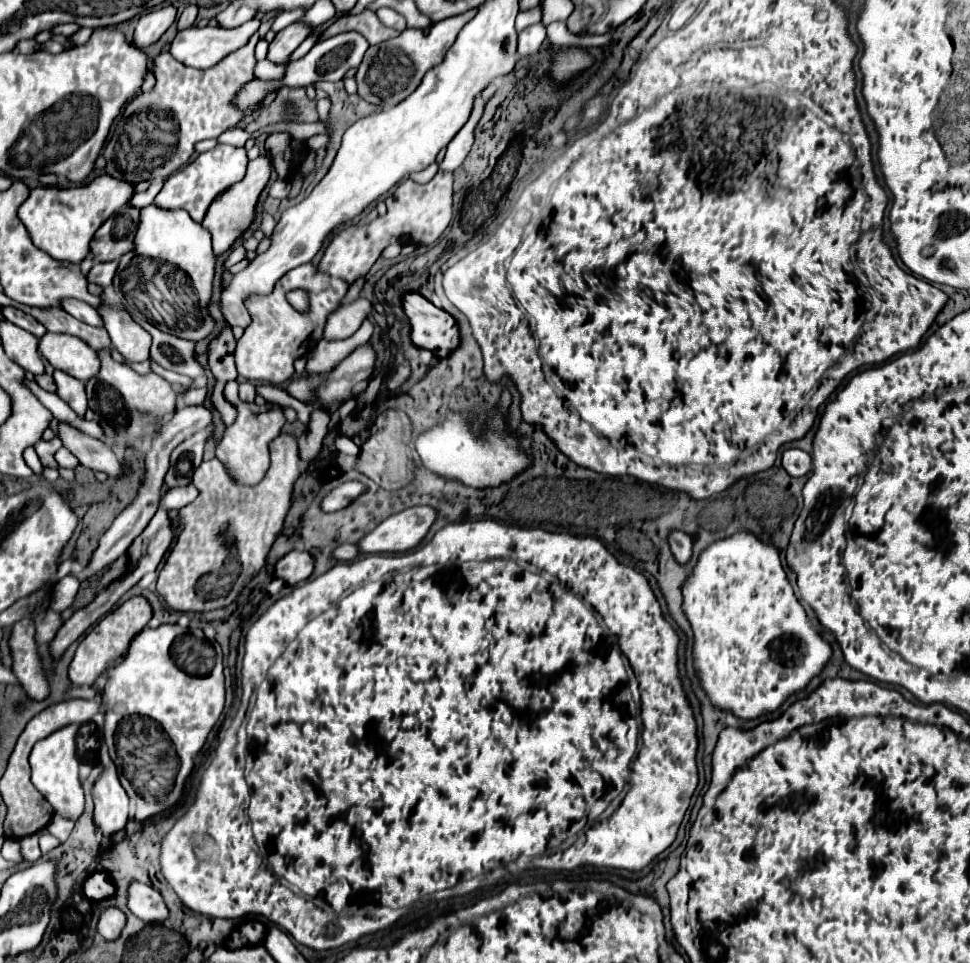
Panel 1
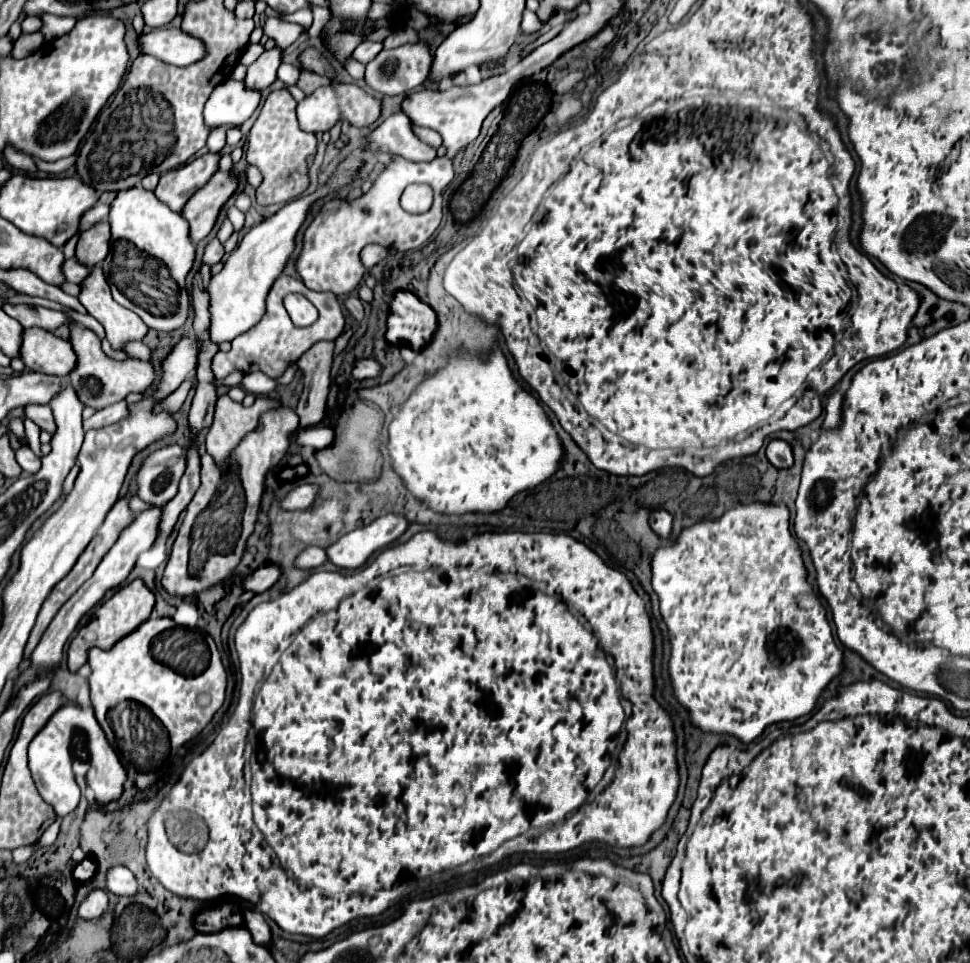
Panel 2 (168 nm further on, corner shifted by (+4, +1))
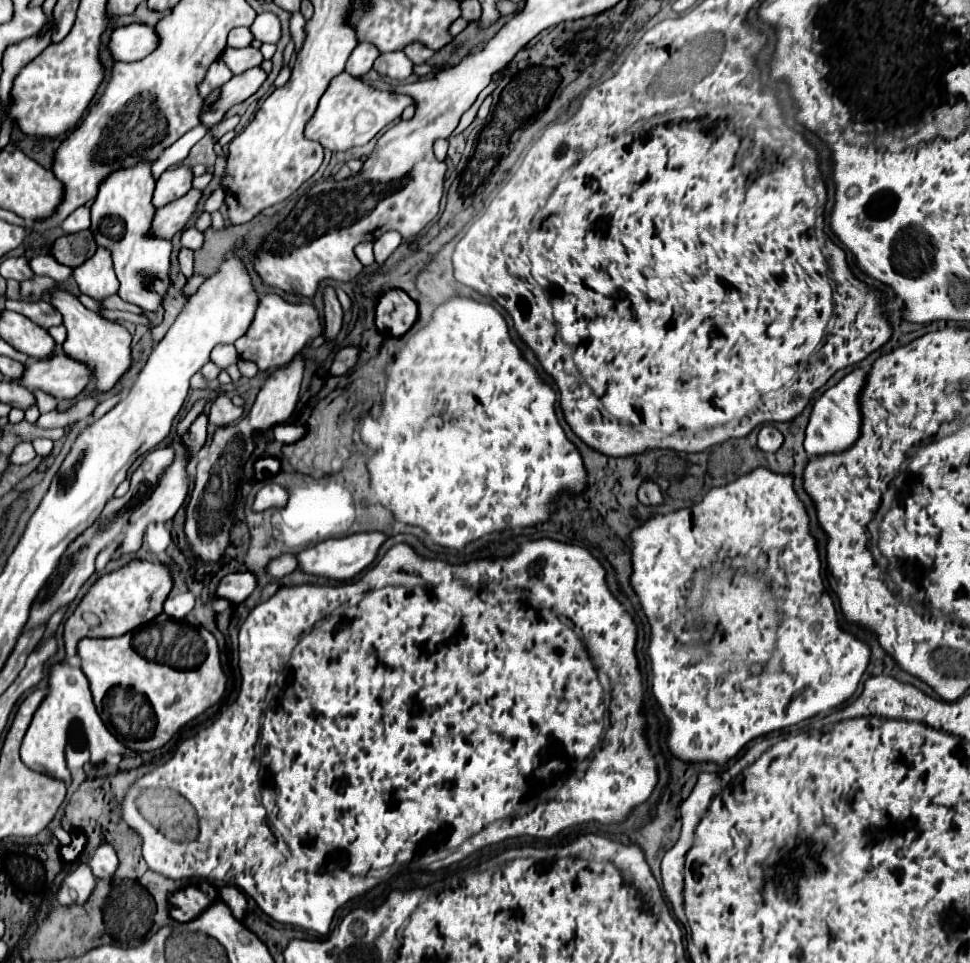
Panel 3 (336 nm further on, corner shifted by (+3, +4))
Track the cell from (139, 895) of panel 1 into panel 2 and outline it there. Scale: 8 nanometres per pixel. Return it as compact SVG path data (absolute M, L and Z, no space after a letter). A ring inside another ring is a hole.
M114 866L106 874L106 890L116 896L134 896L136 894L136 878L126 866Z

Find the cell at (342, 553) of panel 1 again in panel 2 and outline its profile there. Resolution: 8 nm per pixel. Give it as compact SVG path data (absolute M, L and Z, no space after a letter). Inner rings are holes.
M308 546L302 550L302 554L296 558L296 568L300 570L312 570L312 568L318 568L320 564L324 564L328 558L326 558L326 550L324 548L318 548L318 546Z

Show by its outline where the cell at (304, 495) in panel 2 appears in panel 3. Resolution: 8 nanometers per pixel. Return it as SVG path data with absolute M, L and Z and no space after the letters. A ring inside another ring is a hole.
M271 483L271 485L265 485L257 497L255 497L255 503L253 503L253 509L255 511L265 511L265 509L271 509L271 507L285 507L287 505L287 499L289 499L289 493L285 487L277 485L277 483Z

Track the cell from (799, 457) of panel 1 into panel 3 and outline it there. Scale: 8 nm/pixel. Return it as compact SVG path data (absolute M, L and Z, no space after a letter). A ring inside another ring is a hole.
M765 425L759 431L759 449L763 449L765 453L777 453L781 445L783 445L783 435L773 425Z

